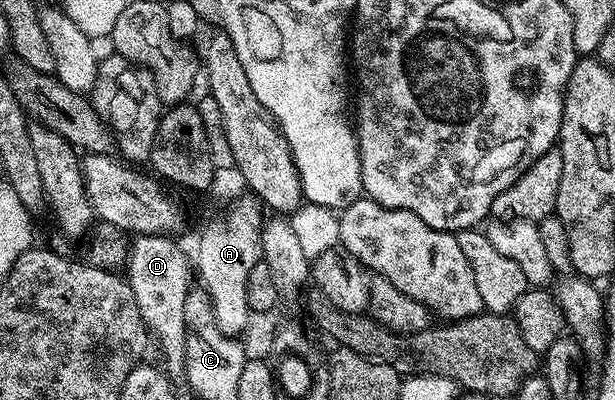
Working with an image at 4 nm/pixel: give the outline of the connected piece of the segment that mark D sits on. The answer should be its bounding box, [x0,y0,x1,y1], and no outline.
[126,234,192,383]

